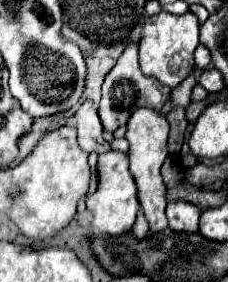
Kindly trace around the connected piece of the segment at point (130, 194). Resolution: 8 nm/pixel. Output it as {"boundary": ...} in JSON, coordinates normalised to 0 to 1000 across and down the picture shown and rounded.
{"boundary":[[[474,535],[430,550],[421,578],[430,606],[430,670],[377,699],[377,727],[412,762],[404,805],[439,833],[526,833],[561,826],[596,784],[596,755],[614,741],[605,684],[596,684],[596,642],[561,599],[561,550],[526,535]]]}

